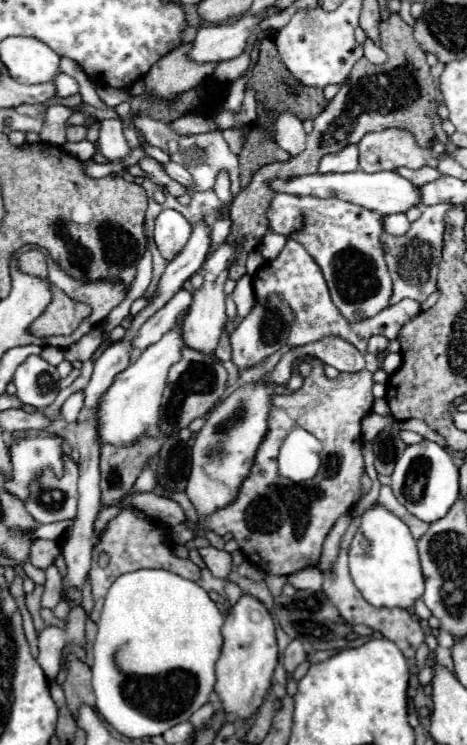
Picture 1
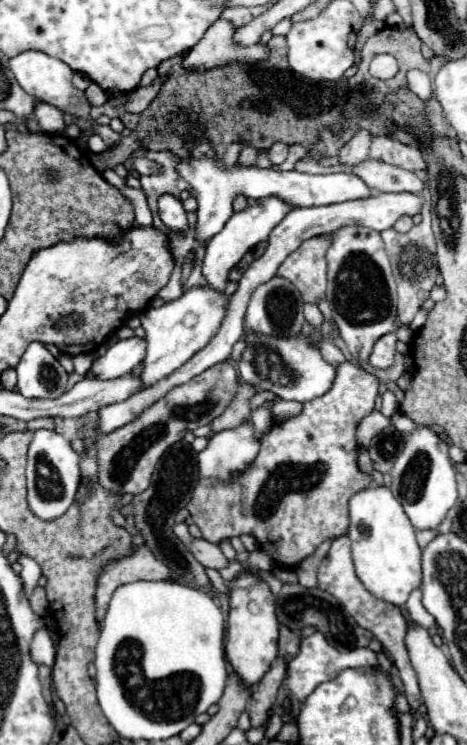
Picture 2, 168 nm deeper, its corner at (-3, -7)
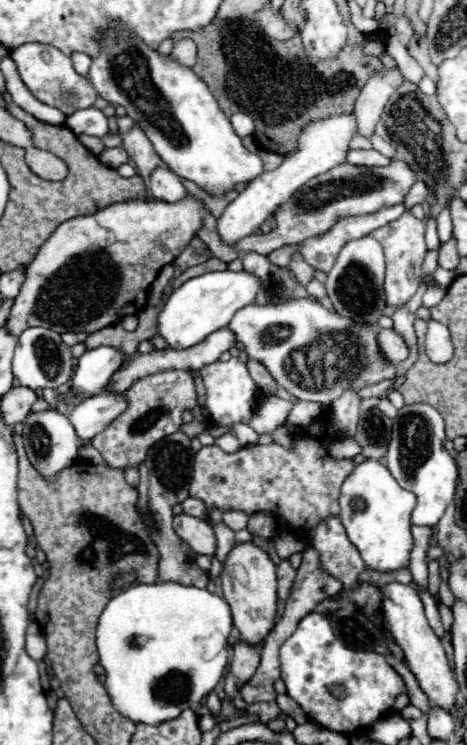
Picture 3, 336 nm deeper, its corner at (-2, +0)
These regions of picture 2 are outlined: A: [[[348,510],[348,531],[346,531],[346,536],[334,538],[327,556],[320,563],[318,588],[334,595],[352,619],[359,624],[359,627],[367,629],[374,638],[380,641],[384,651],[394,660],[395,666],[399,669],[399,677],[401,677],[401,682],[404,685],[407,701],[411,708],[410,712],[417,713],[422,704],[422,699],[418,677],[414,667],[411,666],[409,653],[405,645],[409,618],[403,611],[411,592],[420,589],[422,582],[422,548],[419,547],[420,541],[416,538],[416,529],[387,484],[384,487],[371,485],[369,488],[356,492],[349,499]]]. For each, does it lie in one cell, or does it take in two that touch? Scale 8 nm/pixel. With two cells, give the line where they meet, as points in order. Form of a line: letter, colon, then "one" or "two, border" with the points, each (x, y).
A: two, border (345, 536), (350, 541), (351, 559), (358, 580), (378, 598), (395, 604), (402, 609)

